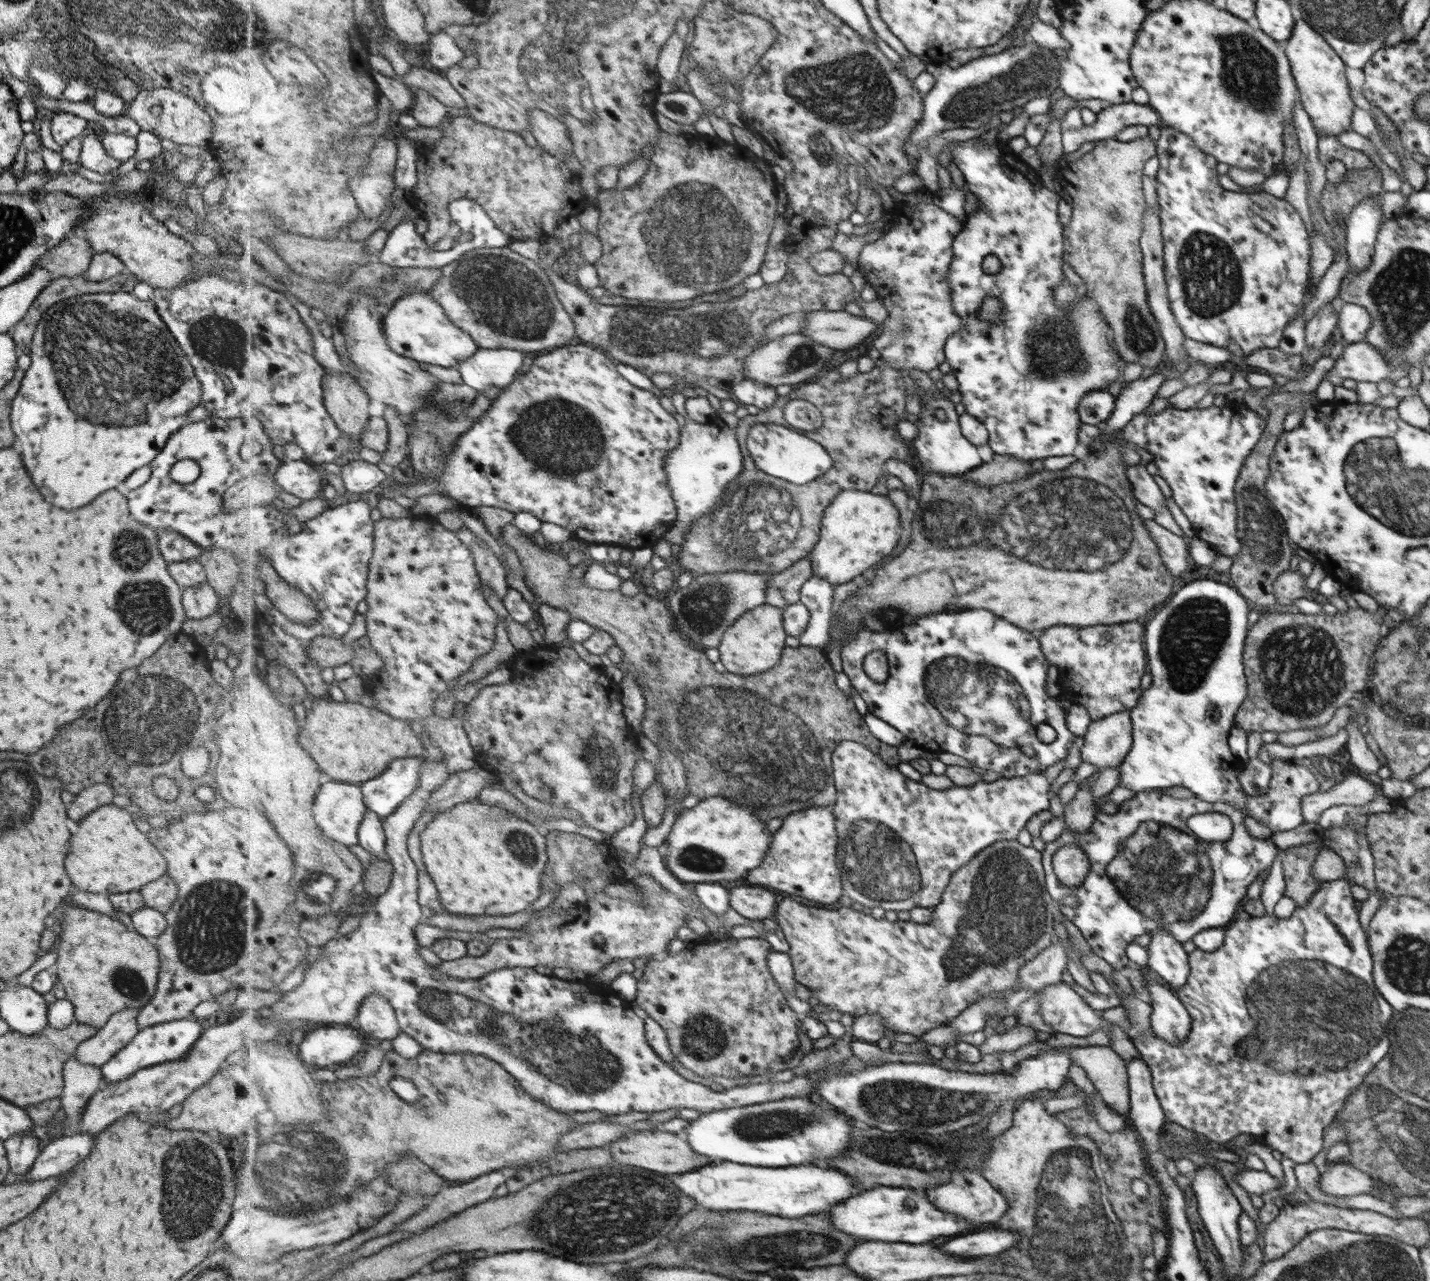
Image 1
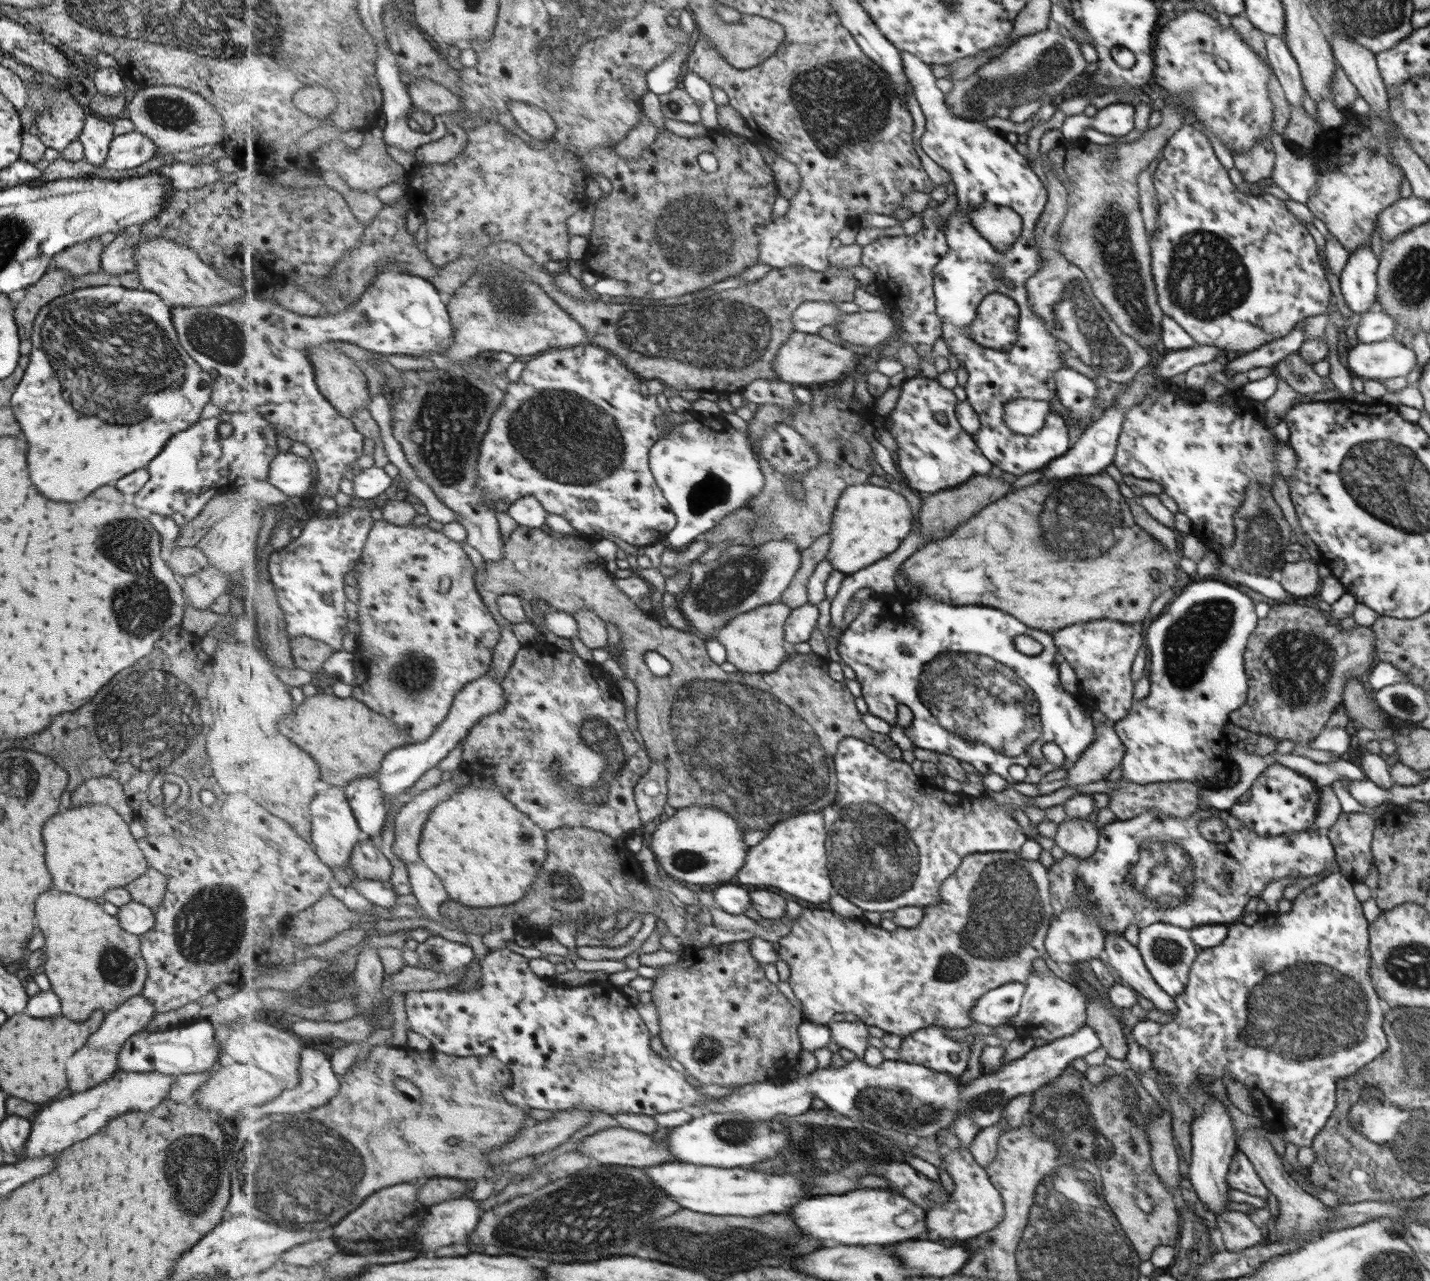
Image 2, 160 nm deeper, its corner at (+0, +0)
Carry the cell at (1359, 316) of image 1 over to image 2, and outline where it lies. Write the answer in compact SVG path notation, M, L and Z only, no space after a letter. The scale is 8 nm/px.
M1382 310L1368 311L1358 315L1358 322L1356 336L1360 343L1382 342L1391 339L1396 331L1394 318L1384 314Z

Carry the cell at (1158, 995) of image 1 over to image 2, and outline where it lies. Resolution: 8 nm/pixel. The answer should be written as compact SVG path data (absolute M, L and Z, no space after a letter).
M1120 933L1105 935L1104 955L1106 961L1114 967L1121 980L1135 991L1151 1000L1156 1009L1177 1015L1177 1006L1173 996L1166 994L1144 964L1141 952Z

